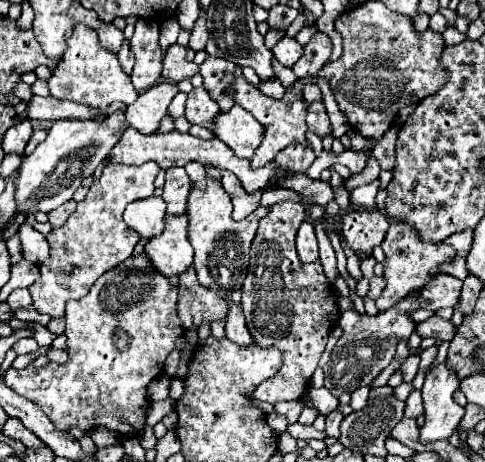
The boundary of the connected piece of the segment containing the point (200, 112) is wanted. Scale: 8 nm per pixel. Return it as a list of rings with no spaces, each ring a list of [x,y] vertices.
[[[200,87],[200,89],[192,89],[188,93],[188,101],[186,101],[186,119],[192,125],[202,125],[212,129],[212,119],[214,115],[218,115],[218,103],[212,99],[212,95]]]

